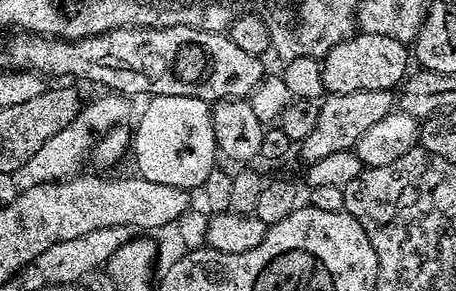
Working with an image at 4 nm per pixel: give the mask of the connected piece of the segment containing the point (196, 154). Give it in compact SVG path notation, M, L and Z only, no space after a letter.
M192 96L151 97L138 118L138 127L132 130L132 158L138 165L137 173L152 184L172 184L172 188L197 191L216 166L216 147L212 132L211 103Z

